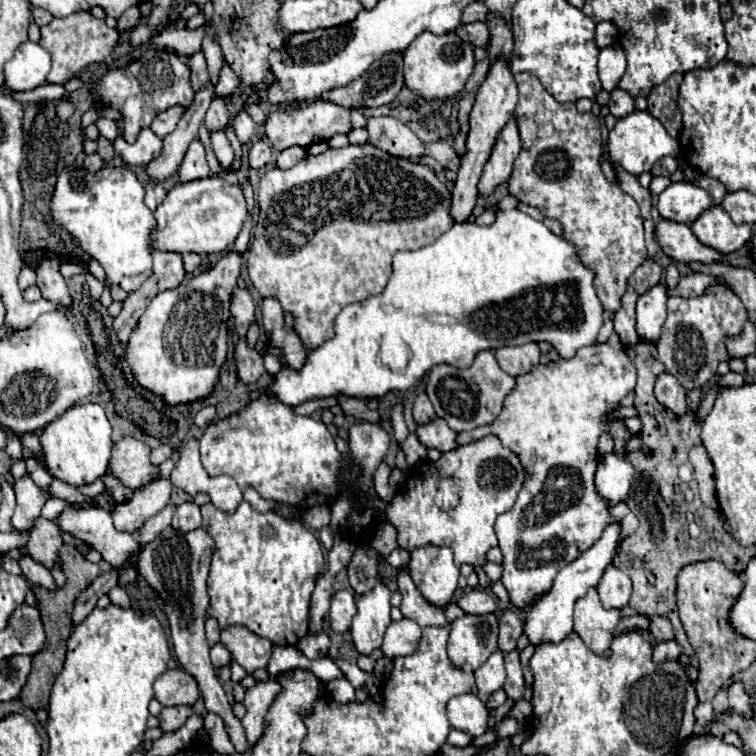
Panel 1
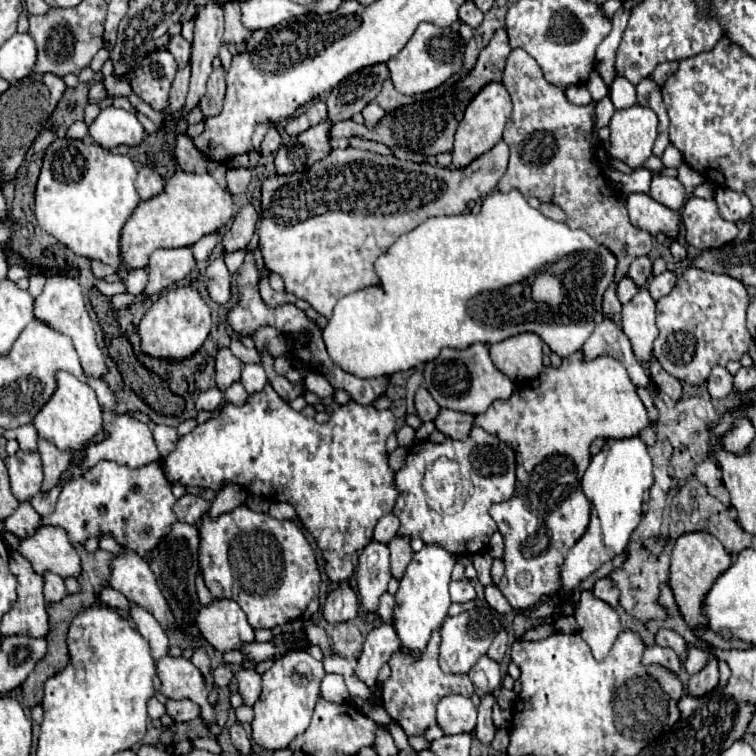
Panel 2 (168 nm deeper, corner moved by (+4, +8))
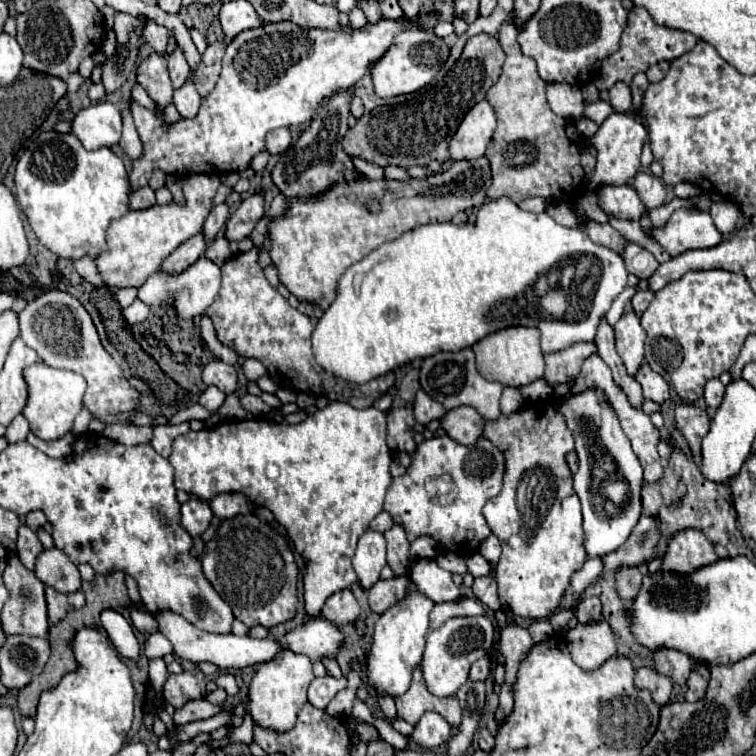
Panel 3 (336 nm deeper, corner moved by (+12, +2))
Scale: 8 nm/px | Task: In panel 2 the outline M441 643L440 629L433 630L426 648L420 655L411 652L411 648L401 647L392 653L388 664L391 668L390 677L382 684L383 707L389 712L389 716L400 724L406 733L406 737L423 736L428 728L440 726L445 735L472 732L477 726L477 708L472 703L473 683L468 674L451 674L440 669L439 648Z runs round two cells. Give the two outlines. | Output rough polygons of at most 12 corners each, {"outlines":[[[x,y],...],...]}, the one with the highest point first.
{"outlines":[[[440,629],[389,658],[383,707],[406,737],[437,725],[444,696],[474,693],[440,669]],[[449,694],[437,707],[445,735],[472,732],[477,708],[469,696]]]}

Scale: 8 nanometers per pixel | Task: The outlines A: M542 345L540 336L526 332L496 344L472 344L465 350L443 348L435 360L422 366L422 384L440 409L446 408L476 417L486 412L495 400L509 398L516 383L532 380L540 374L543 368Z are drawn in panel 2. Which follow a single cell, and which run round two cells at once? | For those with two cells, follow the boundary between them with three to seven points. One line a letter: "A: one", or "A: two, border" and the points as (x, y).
A: two, border (489, 345), (488, 353), (491, 361), (515, 383)

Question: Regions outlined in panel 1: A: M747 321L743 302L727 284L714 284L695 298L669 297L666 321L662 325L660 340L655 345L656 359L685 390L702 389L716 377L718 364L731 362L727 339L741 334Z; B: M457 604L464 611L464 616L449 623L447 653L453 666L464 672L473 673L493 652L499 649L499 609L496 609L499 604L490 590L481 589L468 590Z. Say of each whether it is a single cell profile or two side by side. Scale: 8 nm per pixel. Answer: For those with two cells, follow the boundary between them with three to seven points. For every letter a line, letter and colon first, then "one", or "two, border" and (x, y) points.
A: one
B: two, border (497, 612), (481, 615), (464, 613)

